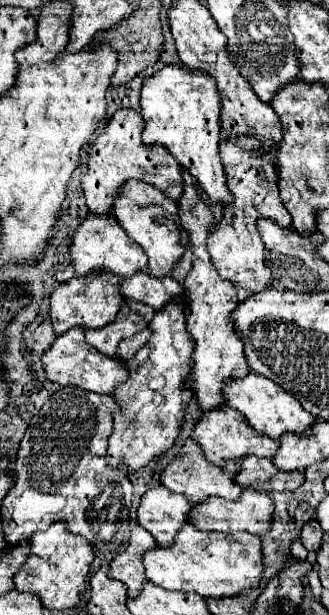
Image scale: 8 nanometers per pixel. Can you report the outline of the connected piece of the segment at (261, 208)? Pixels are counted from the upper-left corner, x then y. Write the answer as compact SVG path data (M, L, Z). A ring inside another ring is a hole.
M247 135L227 137L221 141L219 151L227 175L227 189L231 191L233 201L225 207L221 221L211 227L211 233L207 237L207 249L219 275L233 283L239 283L249 293L263 291L271 281L271 273L263 265L263 241L255 229L255 221L259 217L269 217L275 219L281 227L291 225L291 215L289 211L285 211L285 205L281 203L277 191L275 167L271 163L271 171L265 171L269 163L263 161L263 153L257 151L257 143L257 139Z

